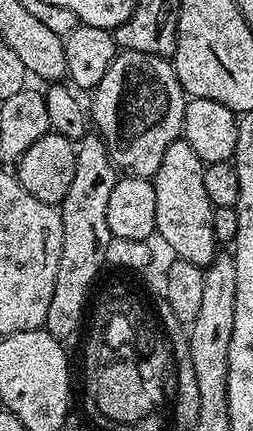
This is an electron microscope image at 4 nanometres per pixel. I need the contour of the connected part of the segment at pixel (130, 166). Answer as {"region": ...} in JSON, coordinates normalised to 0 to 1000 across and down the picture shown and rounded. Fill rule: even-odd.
{"region":[[[514,114],[466,121],[439,155],[423,155],[423,174],[364,209],[368,253],[360,244],[360,281],[379,306],[399,311],[423,341],[423,360],[447,371],[466,404],[498,411],[585,411],[601,415],[628,397],[628,378],[644,378],[644,357],[684,327],[715,318],[715,288],[739,218],[719,206],[700,169],[680,148],[648,132],[617,132],[565,118]]]}

